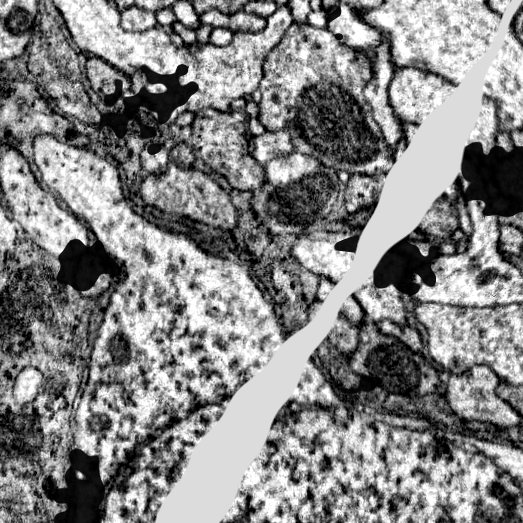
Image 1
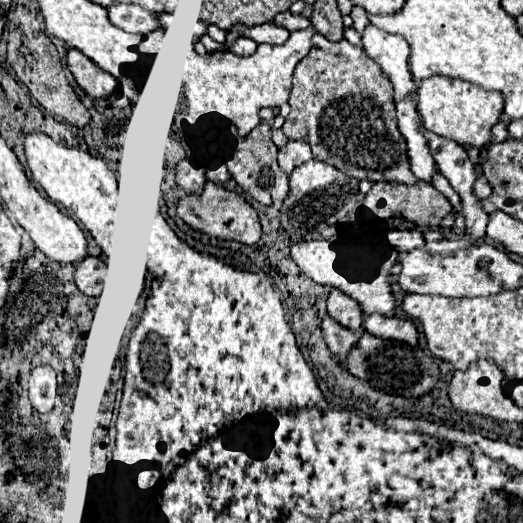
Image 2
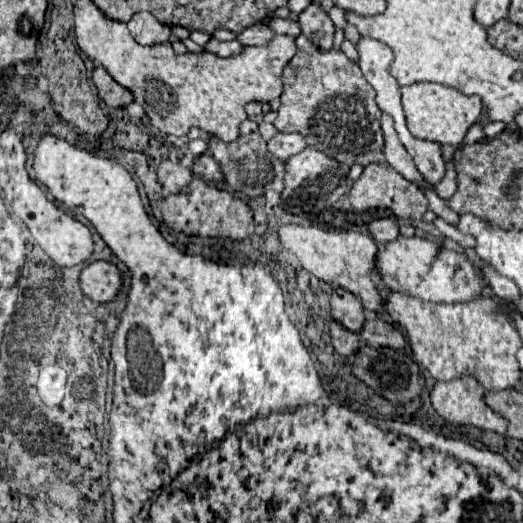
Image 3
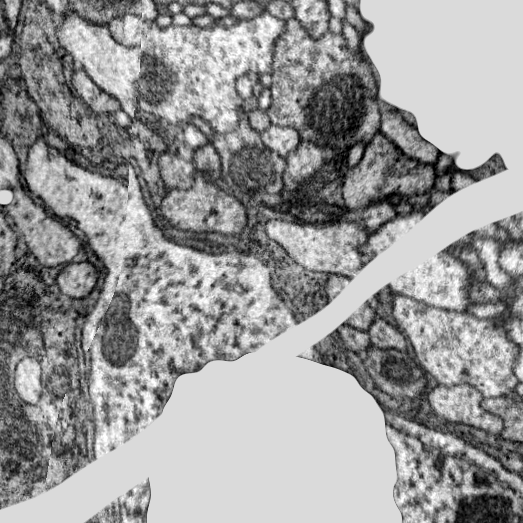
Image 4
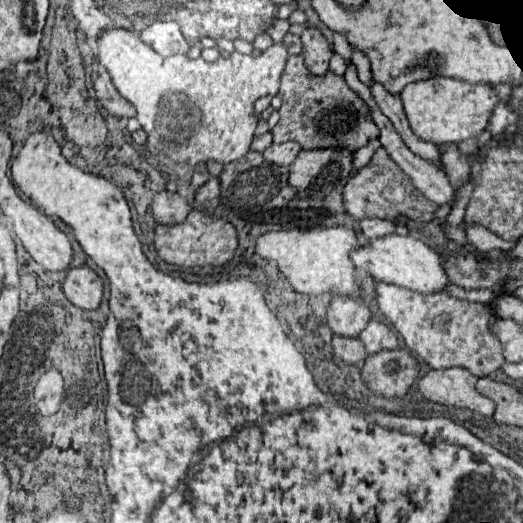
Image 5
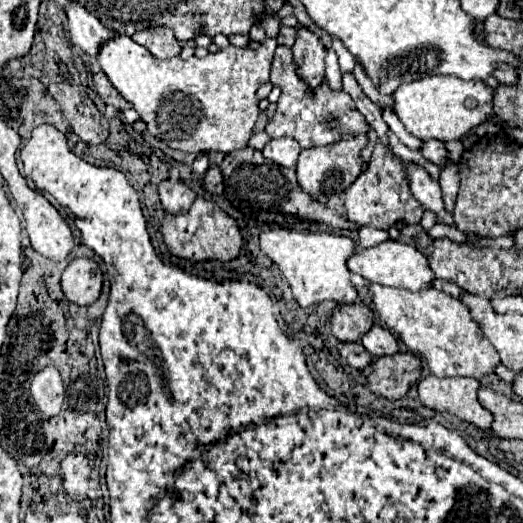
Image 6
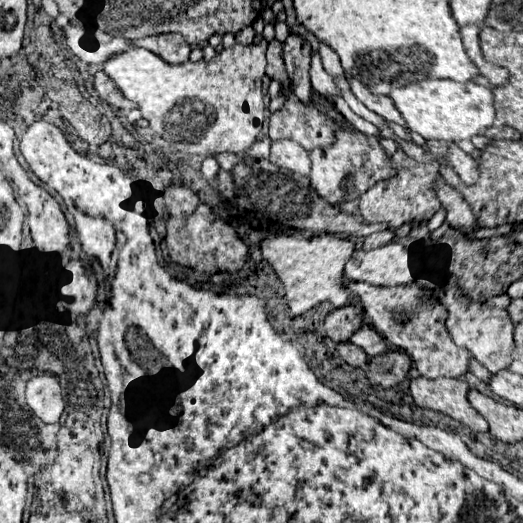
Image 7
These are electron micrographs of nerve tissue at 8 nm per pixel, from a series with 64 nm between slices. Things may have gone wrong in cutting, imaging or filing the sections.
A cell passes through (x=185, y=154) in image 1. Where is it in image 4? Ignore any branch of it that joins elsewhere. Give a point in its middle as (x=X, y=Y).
(x=208, y=161)

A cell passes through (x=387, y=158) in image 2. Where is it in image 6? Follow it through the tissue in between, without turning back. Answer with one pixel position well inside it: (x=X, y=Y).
(x=319, y=119)

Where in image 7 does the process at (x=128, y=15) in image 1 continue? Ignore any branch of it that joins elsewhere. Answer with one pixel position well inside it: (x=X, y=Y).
(x=171, y=48)

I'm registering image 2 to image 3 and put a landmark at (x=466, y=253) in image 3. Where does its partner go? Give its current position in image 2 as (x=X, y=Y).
(x=491, y=251)

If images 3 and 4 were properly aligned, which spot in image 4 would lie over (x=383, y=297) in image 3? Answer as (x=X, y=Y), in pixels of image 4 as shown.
(x=391, y=301)

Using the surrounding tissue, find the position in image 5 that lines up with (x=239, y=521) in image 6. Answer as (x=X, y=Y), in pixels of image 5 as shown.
(x=250, y=522)

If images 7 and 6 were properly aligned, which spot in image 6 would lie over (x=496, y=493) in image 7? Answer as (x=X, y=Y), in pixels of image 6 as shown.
(x=490, y=492)

